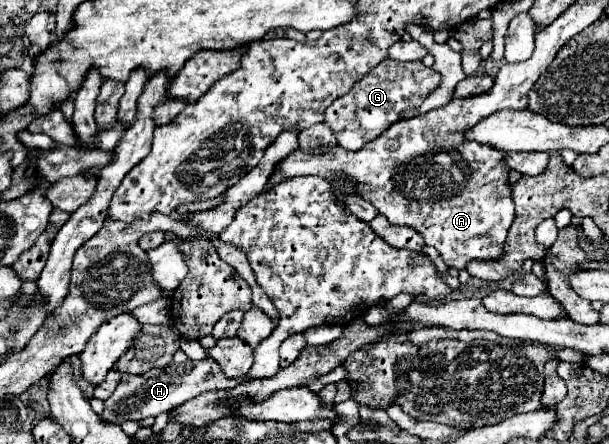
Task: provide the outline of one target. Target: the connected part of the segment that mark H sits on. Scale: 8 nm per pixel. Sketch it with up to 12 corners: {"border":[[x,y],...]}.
{"border":[[213,358],[123,374],[101,420],[121,426],[231,390]]}

